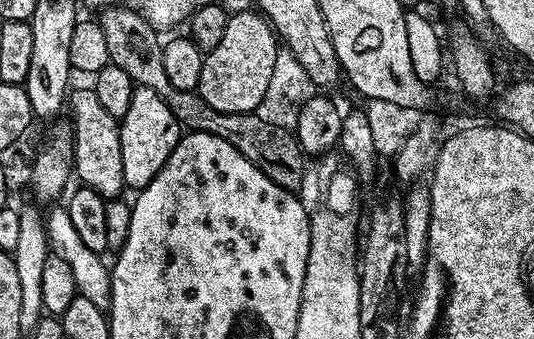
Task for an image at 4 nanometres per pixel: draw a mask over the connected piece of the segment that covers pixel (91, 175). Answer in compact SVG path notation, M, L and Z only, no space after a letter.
M73 90L70 95L70 126L73 139L74 175L85 187L94 189L104 200L119 199L125 194L124 178L122 177L122 141L120 125L106 108L98 101L95 90Z

